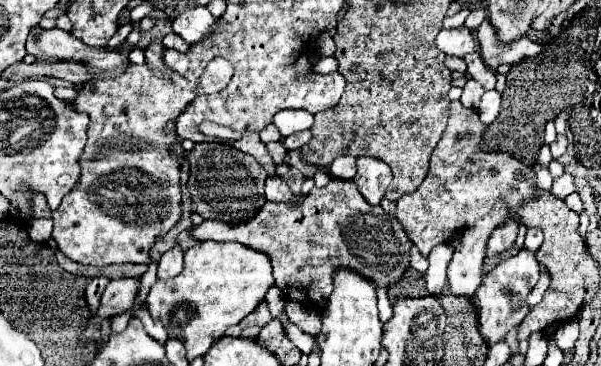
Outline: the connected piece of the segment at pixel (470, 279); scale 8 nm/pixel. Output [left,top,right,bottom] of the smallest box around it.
[447,198,509,298]

